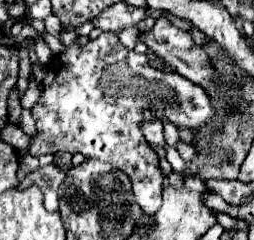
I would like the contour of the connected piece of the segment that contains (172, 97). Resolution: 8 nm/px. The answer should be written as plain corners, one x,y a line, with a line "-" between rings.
63,26
59,40
65,50
51,58
47,76
43,78
41,98
31,108
37,134
31,136
27,152
31,156
79,152
85,158
109,162
129,176
135,202
143,214
149,216
157,212
162,206
164,175
158,155
147,146
139,124
143,120
167,118
175,126
195,130
215,116
207,92
177,72
153,70
145,54
125,52
117,34
103,32
87,46
77,46
77,30

